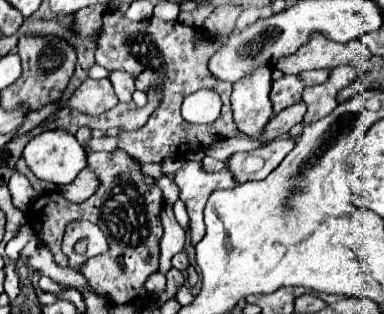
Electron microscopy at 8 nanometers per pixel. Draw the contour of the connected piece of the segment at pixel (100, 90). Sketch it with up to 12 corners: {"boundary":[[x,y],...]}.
{"boundary":[[85,79],[59,107],[101,115],[115,107],[109,79]]}

